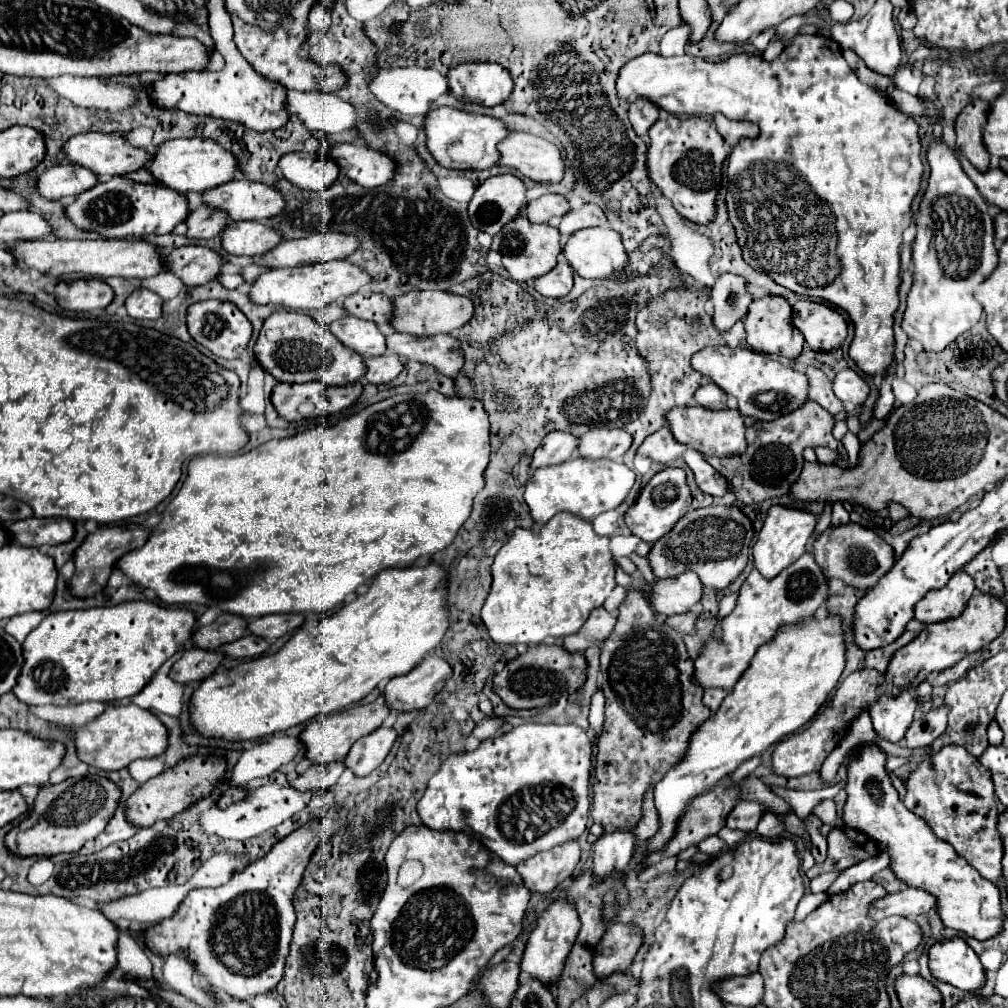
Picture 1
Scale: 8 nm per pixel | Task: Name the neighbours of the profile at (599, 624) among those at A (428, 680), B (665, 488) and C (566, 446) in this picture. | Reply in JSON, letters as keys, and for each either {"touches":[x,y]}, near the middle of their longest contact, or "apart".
{"A":"apart","B":"apart","C":"apart"}

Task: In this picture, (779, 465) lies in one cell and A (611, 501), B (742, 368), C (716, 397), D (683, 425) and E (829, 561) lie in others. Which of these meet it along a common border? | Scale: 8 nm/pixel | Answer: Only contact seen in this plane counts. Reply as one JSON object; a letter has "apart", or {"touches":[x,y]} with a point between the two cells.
{"A":"apart","B":{"touches":[783,414]},"C":"apart","D":{"touches":[735,454]},"E":"apart"}

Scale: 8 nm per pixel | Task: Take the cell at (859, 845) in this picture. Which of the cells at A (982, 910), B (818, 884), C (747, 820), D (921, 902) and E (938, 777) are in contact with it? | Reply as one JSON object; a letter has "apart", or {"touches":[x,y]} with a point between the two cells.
{"A":{"touches":[862,832]},"B":{"touches":[822,873]},"C":"apart","D":"apart","E":"apart"}

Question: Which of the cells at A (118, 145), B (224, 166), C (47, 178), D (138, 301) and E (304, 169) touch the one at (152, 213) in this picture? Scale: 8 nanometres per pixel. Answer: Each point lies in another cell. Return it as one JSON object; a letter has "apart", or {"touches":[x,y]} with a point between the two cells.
{"A":{"touches":[112,176]},"B":{"touches":[171,188]},"C":{"touches":[89,188]},"D":"apart","E":"apart"}

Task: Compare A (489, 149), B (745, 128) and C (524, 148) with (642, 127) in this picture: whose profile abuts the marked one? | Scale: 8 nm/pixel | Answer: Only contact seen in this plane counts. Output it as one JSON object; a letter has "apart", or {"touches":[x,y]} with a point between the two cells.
{"A":"apart","B":"apart","C":"apart"}

